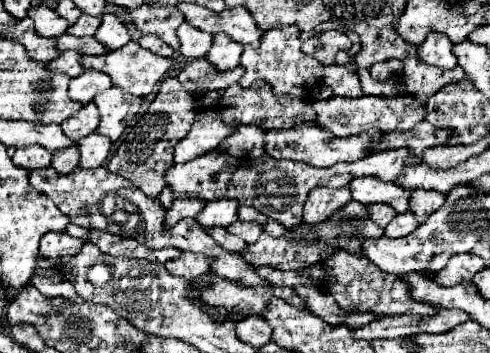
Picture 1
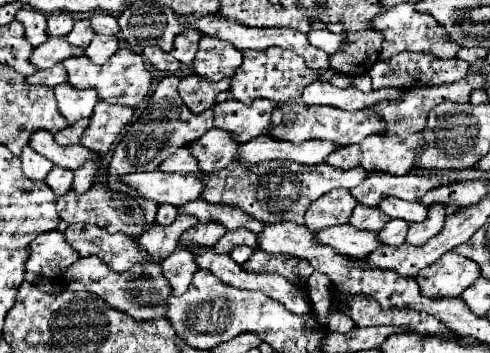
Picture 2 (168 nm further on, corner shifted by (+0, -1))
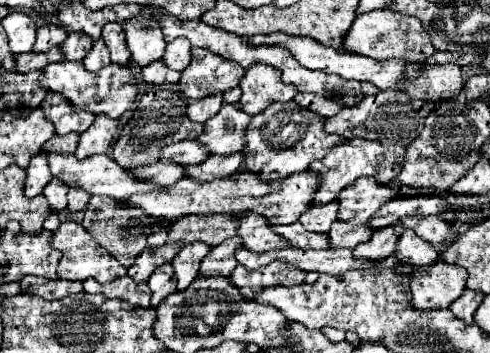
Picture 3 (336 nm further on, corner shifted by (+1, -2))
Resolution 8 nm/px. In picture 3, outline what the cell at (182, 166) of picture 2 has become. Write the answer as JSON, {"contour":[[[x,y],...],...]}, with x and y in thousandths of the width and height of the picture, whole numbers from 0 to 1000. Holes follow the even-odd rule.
{"contour":[[[314,459],[306,470],[282,470],[282,482],[269,487],[273,499],[298,504],[327,527],[351,527],[376,499],[376,470],[363,470],[359,459]]]}

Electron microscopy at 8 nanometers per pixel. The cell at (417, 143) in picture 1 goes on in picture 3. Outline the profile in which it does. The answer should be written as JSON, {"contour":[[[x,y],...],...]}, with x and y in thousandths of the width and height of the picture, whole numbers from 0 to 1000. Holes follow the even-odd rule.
{"contour":[[[718,391],[698,402],[698,414],[682,414],[682,425],[665,436],[665,448],[633,465],[633,482],[657,493],[657,527],[641,555],[641,578],[682,567],[698,533],[722,521],[735,499],[763,499],[771,516],[800,516],[812,499],[812,482],[820,476],[824,431],[829,431],[824,414],[780,419],[780,408],[771,408],[767,397],[743,397],[743,391]]]}

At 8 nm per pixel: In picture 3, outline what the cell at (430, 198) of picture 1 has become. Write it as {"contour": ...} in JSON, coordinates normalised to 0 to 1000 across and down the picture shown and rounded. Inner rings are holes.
{"contour":[[[824,652],[824,663],[812,680],[812,708],[804,720],[820,742],[845,748],[853,759],[886,748],[886,737],[894,737],[894,714],[886,708],[886,697],[878,697],[878,686],[853,674],[853,663],[845,663],[845,652]]]}

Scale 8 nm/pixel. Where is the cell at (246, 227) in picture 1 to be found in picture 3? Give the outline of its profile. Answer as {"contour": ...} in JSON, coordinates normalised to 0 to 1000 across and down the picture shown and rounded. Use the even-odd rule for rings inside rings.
{"contour":[[[490,669],[461,674],[461,686],[437,697],[416,725],[416,737],[408,748],[408,776],[453,776],[453,782],[469,782],[473,765],[486,748],[482,731],[478,731],[478,714],[490,697],[494,697],[494,674]]]}

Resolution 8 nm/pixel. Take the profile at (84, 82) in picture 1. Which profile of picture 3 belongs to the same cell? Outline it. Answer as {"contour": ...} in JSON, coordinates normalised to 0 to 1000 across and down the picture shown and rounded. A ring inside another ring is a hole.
{"contour":[[[102,261],[82,300],[90,306],[94,334],[102,334],[102,346],[114,357],[114,380],[122,385],[147,368],[171,374],[192,340],[192,323],[184,323],[184,312],[155,312],[143,283],[127,278],[127,266]]]}

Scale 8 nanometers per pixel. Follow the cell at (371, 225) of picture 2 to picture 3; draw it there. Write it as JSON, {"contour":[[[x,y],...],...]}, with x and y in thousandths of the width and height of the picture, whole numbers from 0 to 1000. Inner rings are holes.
{"contour":[[[690,623],[690,629],[682,629],[682,640],[673,646],[669,669],[673,669],[678,703],[722,703],[727,691],[755,680],[759,657],[763,657],[763,652],[759,652],[755,640],[727,640],[727,635],[718,635],[718,629]]]}

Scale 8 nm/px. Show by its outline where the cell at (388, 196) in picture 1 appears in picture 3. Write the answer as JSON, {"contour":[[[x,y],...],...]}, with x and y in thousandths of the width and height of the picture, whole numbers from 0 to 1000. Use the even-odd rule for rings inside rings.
{"contour":[[[829,612],[816,618],[816,629],[824,646],[845,652],[857,674],[878,686],[894,714],[906,697],[922,691],[922,674],[914,663],[914,629],[898,612]]]}

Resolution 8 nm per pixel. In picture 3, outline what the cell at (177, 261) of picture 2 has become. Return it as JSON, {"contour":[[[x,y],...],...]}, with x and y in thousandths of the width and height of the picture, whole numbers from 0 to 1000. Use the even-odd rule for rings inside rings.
{"contour":[[[331,748],[322,765],[302,793],[302,810],[310,822],[310,867],[318,873],[343,833],[359,822],[359,788],[355,788],[355,759],[351,748]]]}

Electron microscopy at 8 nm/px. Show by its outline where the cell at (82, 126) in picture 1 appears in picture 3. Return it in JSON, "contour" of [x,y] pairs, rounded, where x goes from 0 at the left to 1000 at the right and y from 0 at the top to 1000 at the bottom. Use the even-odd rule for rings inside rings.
{"contour":[[[143,374],[135,385],[110,385],[94,414],[86,419],[90,431],[127,431],[127,436],[147,436],[159,414],[159,374]]]}

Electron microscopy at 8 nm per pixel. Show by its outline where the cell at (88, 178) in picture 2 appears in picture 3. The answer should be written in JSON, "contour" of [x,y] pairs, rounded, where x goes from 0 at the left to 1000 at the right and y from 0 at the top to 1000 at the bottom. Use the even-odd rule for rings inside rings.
{"contour":[[[147,527],[139,544],[139,595],[167,595],[184,567],[184,550],[176,550],[176,538],[163,538],[159,527]]]}

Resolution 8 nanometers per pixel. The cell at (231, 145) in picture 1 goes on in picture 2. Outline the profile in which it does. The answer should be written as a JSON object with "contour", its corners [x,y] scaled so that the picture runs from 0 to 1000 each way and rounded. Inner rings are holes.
{"contour":[[[427,365],[406,399],[386,405],[390,433],[398,433],[398,450],[406,462],[406,479],[418,490],[451,484],[467,462],[484,450],[484,416],[488,405],[476,399],[467,377],[455,377],[451,365]]]}

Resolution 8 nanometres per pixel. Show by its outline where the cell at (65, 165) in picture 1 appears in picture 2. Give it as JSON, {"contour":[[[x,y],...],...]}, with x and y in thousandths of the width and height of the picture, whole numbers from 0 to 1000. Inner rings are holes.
{"contour":[[[108,473],[104,490],[96,496],[92,518],[108,535],[112,552],[133,552],[145,535],[145,524],[149,524],[149,484]]]}

